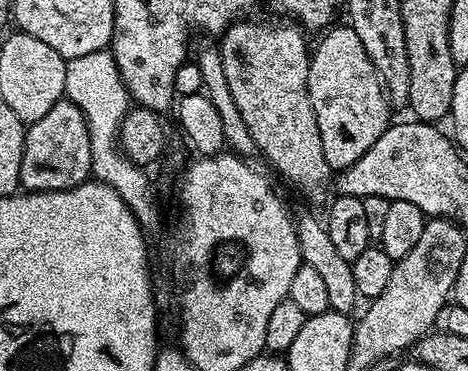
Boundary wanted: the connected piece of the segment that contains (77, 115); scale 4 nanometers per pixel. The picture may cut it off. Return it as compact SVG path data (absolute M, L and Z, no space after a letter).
M64 98L49 110L49 114L45 114L45 118L34 121L26 129L19 183L28 192L56 192L85 184L90 176L89 126L79 107Z

